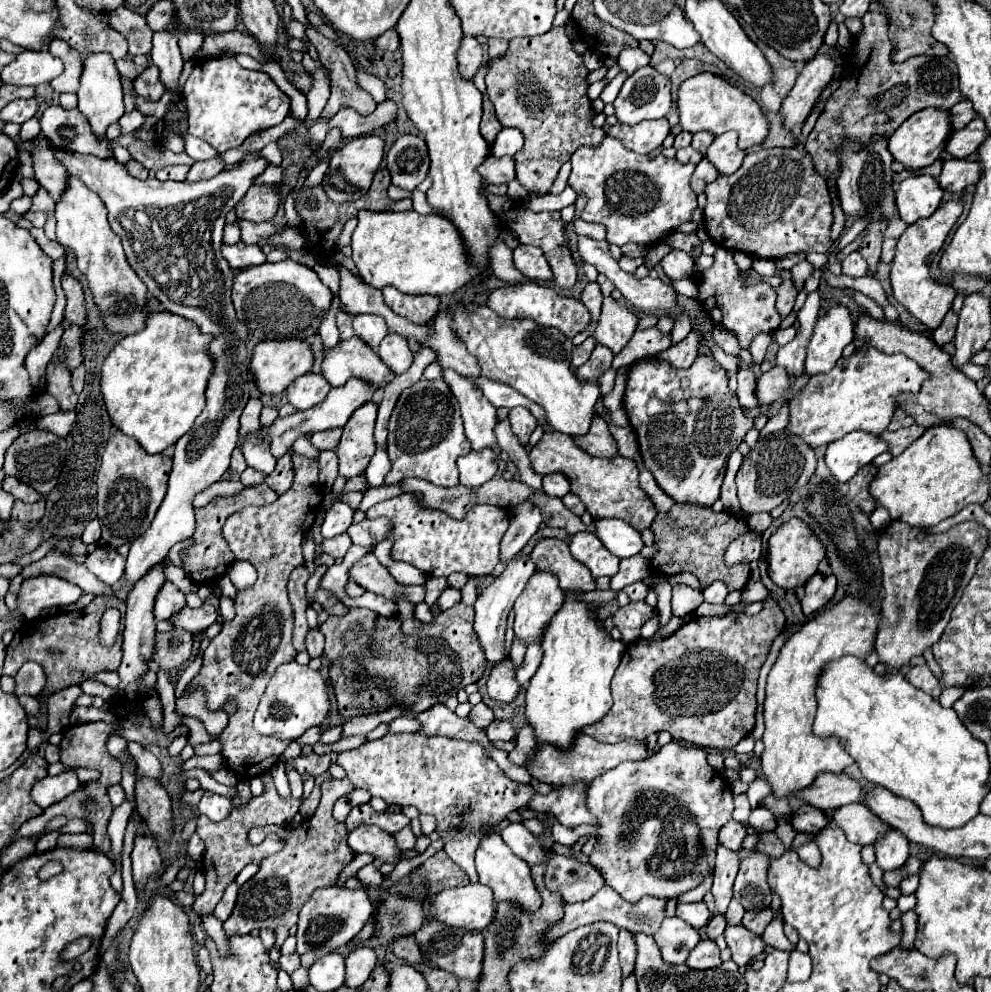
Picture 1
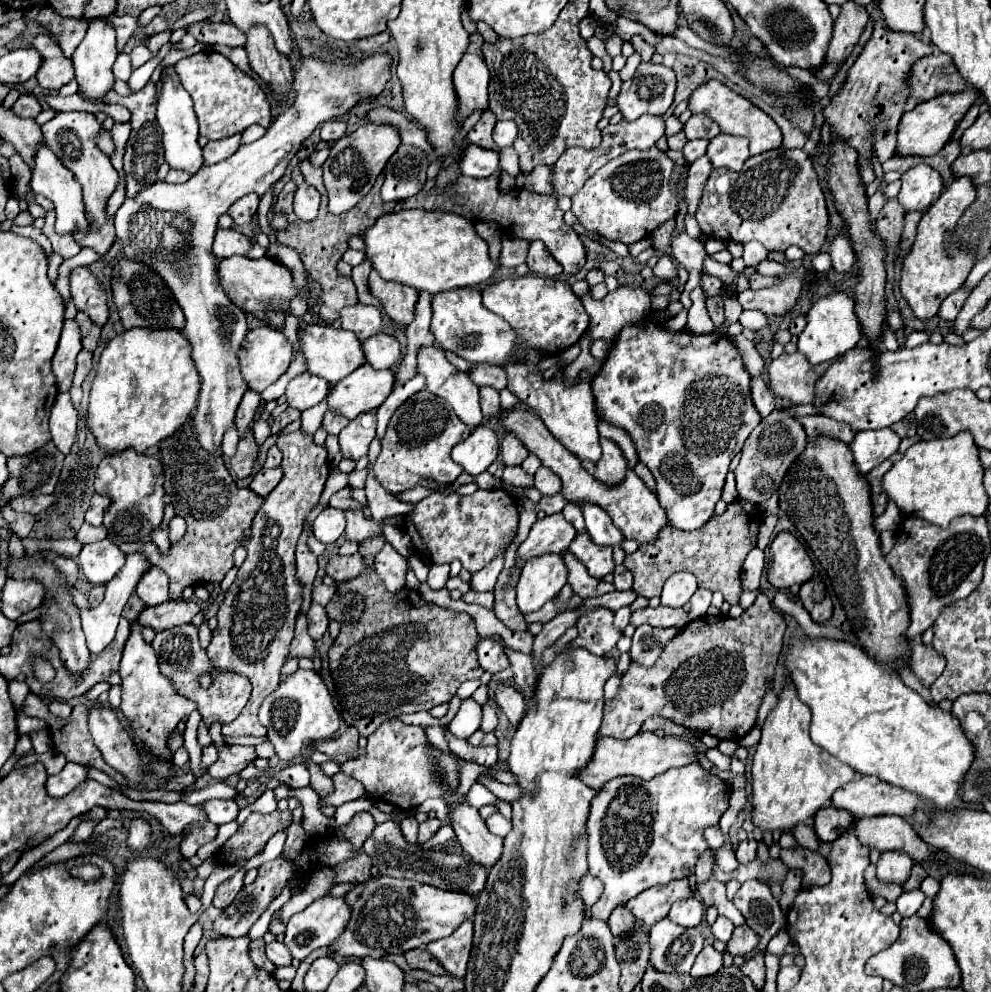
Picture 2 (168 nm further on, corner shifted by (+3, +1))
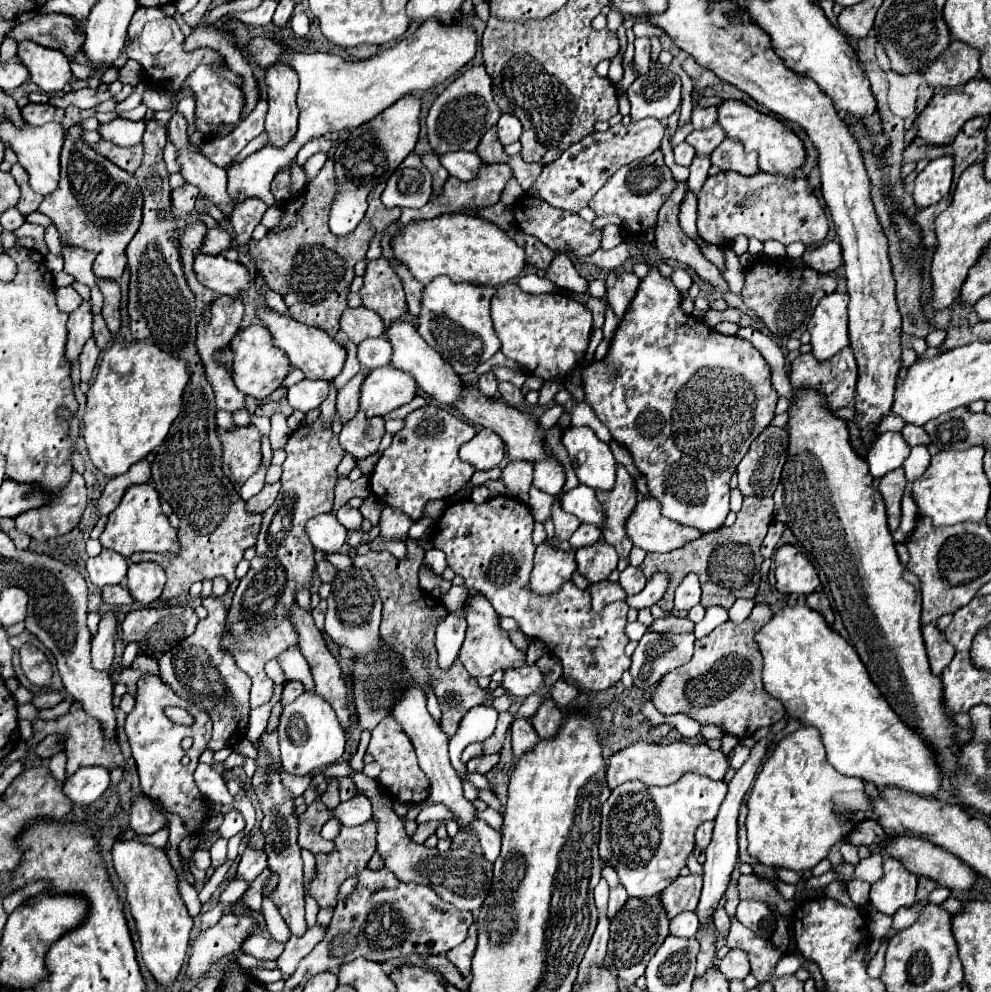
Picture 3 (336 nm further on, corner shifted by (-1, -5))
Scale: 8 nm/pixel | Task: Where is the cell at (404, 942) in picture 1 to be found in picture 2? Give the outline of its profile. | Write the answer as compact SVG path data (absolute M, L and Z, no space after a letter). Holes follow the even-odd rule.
M409 950L407 954L405 954L405 960L407 960L407 964L411 966L411 968L419 968L419 970L427 970L427 972L431 972L431 974L439 974L439 976L443 976L445 974L445 970L441 968L441 964L437 962L437 958L433 956L433 954L429 954L427 950Z

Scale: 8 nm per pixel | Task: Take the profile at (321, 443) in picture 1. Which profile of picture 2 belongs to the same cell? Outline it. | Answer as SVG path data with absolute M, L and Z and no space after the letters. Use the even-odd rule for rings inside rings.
M327 410L323 416L323 428L335 436L341 432L341 428L347 426L347 422L349 420L345 420L345 416L341 416L339 412L333 412L333 410Z

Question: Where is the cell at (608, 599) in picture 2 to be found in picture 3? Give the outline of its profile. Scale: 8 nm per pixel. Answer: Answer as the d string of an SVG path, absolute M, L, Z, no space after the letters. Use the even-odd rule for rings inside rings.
M657 574L647 582L647 586L639 594L627 596L625 602L629 604L629 608L637 608L637 610L641 610L645 606L653 606L661 600L667 584L669 584L669 578L665 574Z

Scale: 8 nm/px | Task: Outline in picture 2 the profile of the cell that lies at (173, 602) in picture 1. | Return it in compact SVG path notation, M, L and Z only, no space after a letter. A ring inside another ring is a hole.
M151 566L145 576L141 576L135 594L147 604L147 606L157 606L161 602L169 600L169 578L165 572L157 566Z

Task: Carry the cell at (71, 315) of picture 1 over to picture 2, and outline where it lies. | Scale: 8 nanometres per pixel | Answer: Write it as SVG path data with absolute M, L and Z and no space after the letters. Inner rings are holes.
M75 268L71 272L71 296L79 310L87 312L89 318L103 326L109 320L107 292L103 284L87 268Z

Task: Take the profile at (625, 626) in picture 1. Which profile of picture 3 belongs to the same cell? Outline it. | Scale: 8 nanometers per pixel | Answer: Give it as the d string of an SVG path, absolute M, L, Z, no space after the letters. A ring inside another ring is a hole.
M663 618L663 620L655 620L653 626L649 626L651 632L693 632L693 622L689 618Z

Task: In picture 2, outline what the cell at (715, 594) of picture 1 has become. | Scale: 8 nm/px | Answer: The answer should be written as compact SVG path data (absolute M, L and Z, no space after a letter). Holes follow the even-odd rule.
M697 590L689 600L689 610L695 618L701 618L707 614L707 608L711 606L711 592L709 590Z

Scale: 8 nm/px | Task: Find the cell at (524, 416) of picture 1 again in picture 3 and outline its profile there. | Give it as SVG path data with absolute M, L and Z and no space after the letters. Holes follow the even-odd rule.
M511 460L507 462L507 466L503 468L501 480L507 486L507 494L525 502L529 500L529 484L533 480L533 462L527 460Z

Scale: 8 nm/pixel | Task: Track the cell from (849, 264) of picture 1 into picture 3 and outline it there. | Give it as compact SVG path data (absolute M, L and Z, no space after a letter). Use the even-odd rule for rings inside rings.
M833 240L817 248L807 248L801 258L809 268L827 274L827 272L835 272L843 264L843 250L841 250L841 244Z

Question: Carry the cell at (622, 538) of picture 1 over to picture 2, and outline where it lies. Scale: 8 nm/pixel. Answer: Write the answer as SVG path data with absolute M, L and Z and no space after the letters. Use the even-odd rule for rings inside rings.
M579 502L579 508L583 512L585 524L587 524L587 534L591 540L599 546L619 546L623 542L621 530L613 524L609 514L591 502Z

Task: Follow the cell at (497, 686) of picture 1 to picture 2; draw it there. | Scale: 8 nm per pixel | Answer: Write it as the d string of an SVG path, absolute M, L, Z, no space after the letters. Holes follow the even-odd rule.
M499 686L495 692L495 700L513 726L517 726L523 720L525 712L527 712L525 700L513 686Z

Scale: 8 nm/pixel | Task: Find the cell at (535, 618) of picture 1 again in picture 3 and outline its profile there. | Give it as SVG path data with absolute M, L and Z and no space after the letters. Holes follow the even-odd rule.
M539 544L535 550L529 588L537 596L553 596L567 580L571 580L575 570L575 550L563 552L547 544Z

